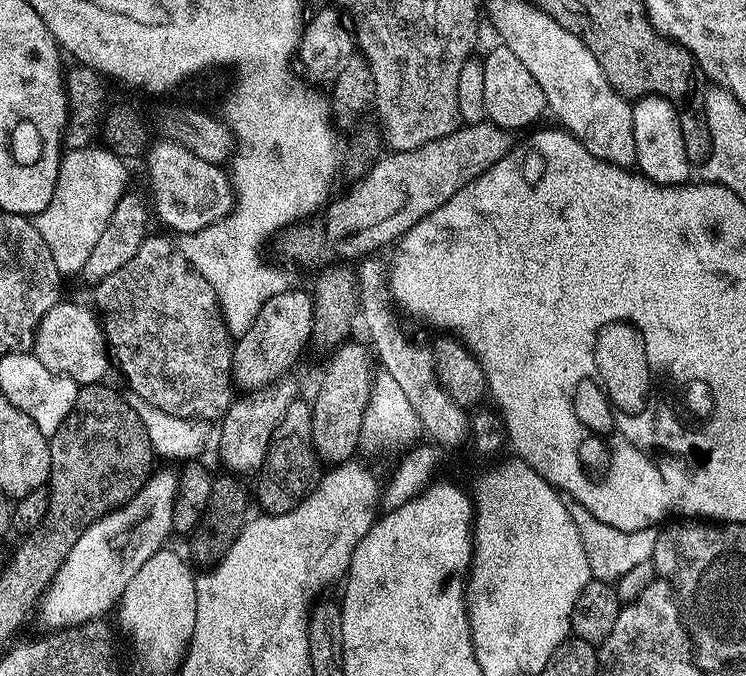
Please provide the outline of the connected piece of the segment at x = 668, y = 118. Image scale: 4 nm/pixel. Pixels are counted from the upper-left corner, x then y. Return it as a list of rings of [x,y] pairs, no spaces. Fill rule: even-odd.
[[[641,96],[632,104],[634,118],[635,167],[640,175],[659,184],[687,184],[693,165],[688,162],[686,142],[682,138],[680,113],[671,100],[664,96]]]

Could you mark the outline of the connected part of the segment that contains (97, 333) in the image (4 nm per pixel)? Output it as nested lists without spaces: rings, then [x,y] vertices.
[[[67,302],[50,306],[38,322],[30,349],[38,362],[46,366],[46,370],[70,378],[78,386],[101,383],[108,372],[108,358],[110,362],[110,348],[105,341],[101,321],[98,318],[96,321],[97,313],[89,308]]]

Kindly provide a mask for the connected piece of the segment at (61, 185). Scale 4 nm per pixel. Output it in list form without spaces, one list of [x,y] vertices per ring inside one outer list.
[[[103,146],[73,148],[61,155],[54,198],[50,198],[46,210],[34,217],[38,234],[42,234],[46,246],[50,246],[50,255],[54,257],[54,266],[58,266],[61,277],[75,277],[80,273],[94,246],[98,246],[102,230],[106,230],[113,214],[121,207],[125,199],[124,187],[128,184],[124,164],[121,157]]]

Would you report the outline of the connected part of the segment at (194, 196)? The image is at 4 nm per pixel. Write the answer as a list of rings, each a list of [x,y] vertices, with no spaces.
[[[159,139],[154,142],[144,159],[146,158],[152,198],[159,218],[182,236],[224,219],[235,204],[227,171],[221,165],[203,161],[173,140]]]

